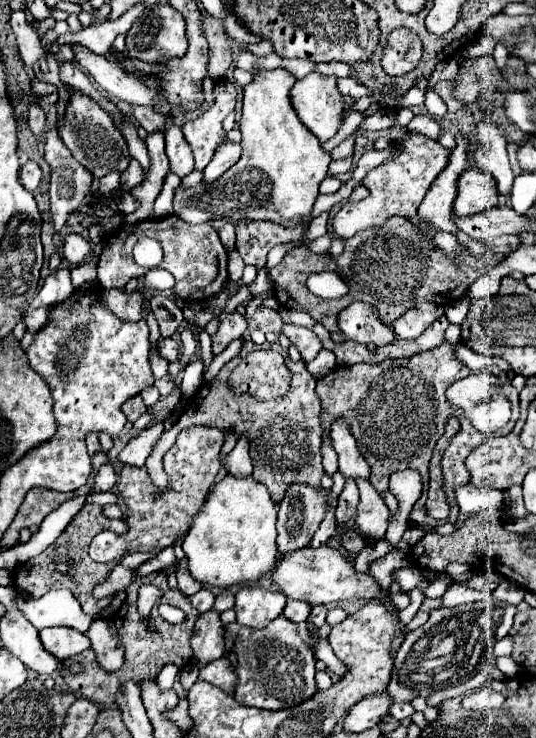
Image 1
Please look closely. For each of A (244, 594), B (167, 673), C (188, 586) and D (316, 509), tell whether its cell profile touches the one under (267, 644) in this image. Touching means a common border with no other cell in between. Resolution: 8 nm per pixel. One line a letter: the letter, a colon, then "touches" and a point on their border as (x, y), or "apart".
A: touches (259, 627)
B: apart
C: apart
D: apart

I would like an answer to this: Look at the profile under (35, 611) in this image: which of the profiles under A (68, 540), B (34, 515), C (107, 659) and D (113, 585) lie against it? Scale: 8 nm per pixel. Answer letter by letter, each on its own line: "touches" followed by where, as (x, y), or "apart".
A: touches (60, 588)
B: apart
C: touches (89, 625)
D: apart

